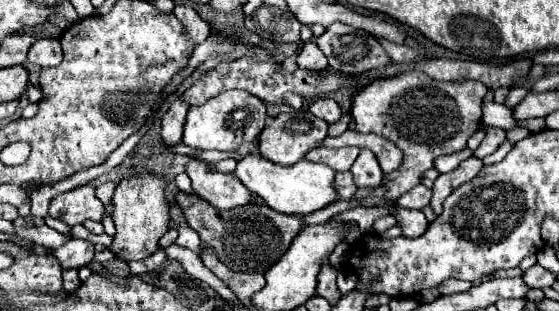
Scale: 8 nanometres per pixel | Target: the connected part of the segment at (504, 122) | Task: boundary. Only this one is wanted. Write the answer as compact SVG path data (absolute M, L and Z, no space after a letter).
M493 100L483 104L483 124L497 126L497 128L503 128L503 130L511 130L511 128L517 126L511 110L505 104L497 104Z

